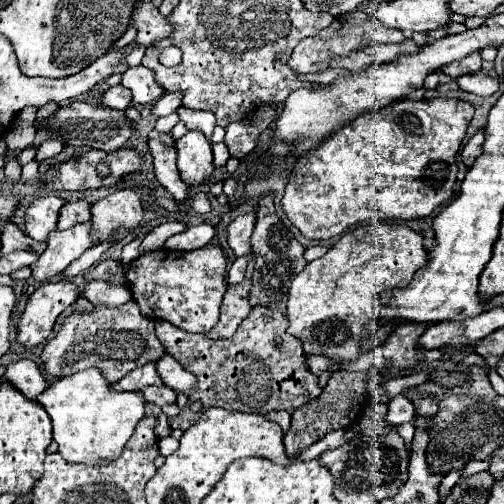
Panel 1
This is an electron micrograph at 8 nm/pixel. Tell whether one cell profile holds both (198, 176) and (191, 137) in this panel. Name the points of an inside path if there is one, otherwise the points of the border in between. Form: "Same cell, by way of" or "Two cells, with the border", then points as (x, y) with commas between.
Same cell, by way of (202, 166)

